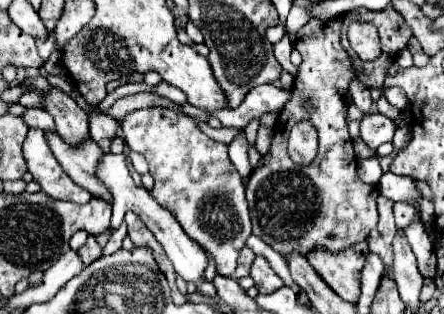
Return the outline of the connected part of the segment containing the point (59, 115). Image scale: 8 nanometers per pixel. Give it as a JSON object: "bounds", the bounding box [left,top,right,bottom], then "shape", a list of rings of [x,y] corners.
{"bounds":[44,88,90,146],"shape":[[[52,88],[44,92],[46,96],[46,110],[54,116],[56,132],[62,136],[64,142],[70,146],[78,146],[90,138],[88,130],[88,114],[62,90]]]}

